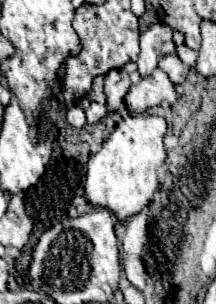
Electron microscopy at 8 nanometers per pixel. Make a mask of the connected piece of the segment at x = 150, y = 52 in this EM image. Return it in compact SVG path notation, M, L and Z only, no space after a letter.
M156 24L148 28L140 36L140 58L138 58L138 72L142 78L148 78L154 68L158 66L160 58L160 46L168 42L168 26L166 24Z

